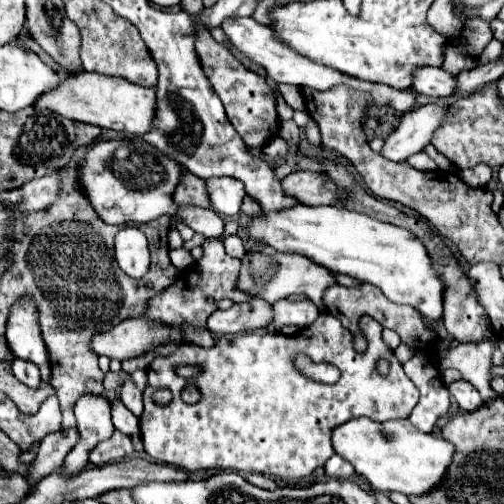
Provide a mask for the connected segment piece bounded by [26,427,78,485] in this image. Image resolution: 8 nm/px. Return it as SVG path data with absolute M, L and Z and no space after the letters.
M66 429L66 433L50 433L40 441L40 453L36 453L34 461L28 465L26 481L32 485L42 477L62 469L64 457L78 443L78 429Z

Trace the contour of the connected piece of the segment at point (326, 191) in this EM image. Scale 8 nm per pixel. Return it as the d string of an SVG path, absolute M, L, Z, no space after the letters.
M294 171L280 181L288 197L298 199L306 205L338 205L336 203L336 185L324 177L324 173L314 171Z

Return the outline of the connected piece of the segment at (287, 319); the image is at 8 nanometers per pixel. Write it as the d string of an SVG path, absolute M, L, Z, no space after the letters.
M282 299L282 301L276 301L272 305L272 321L264 327L264 331L270 331L270 333L278 333L284 325L296 325L296 327L304 327L306 323L314 323L316 317L320 315L318 313L318 307L310 301L310 299L304 299L304 301L288 301L288 299Z

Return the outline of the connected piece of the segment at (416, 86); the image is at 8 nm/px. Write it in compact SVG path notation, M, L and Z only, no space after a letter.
M422 67L414 69L414 81L410 85L412 93L424 97L448 97L454 93L454 75L446 73L440 67Z

